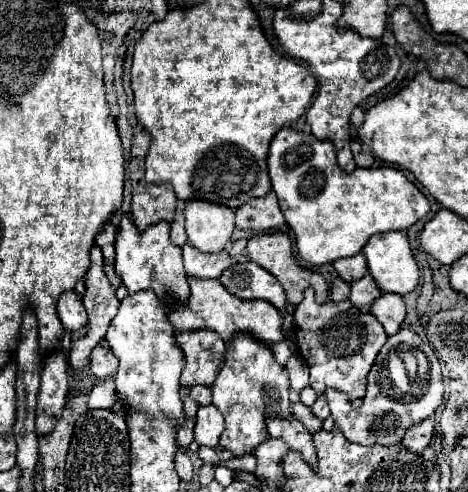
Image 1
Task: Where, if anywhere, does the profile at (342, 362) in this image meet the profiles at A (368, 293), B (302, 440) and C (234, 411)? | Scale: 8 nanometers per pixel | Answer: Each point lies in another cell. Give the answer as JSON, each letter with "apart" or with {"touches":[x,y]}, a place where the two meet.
{"A":{"touches":[357,307]},"B":"apart","C":"apart"}

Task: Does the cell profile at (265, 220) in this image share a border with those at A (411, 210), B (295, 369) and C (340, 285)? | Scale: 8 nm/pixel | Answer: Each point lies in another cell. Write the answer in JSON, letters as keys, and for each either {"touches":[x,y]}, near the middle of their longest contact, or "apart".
{"A":{"touches":[278,206]},"B":"apart","C":"apart"}

